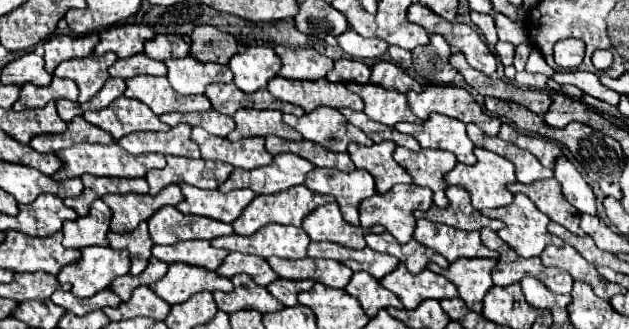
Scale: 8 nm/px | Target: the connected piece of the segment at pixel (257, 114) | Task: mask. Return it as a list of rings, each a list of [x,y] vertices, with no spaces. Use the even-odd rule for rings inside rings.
[[[241,108],[235,112],[235,130],[227,136],[229,140],[241,140],[247,136],[279,136],[285,140],[299,142],[303,136],[289,128],[283,120],[283,112],[279,110],[253,110],[253,108]]]

